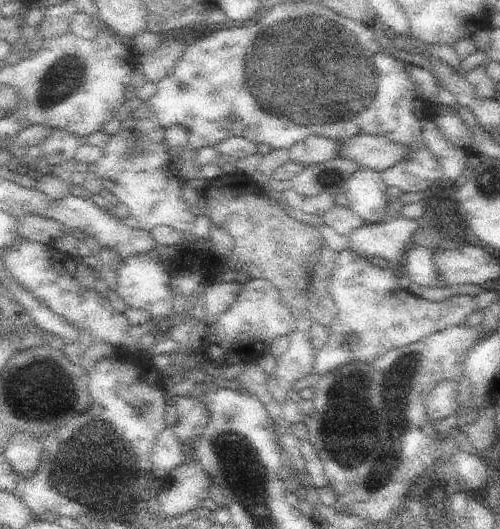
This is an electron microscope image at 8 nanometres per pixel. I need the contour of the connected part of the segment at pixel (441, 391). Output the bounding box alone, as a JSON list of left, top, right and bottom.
[425,380,459,420]

